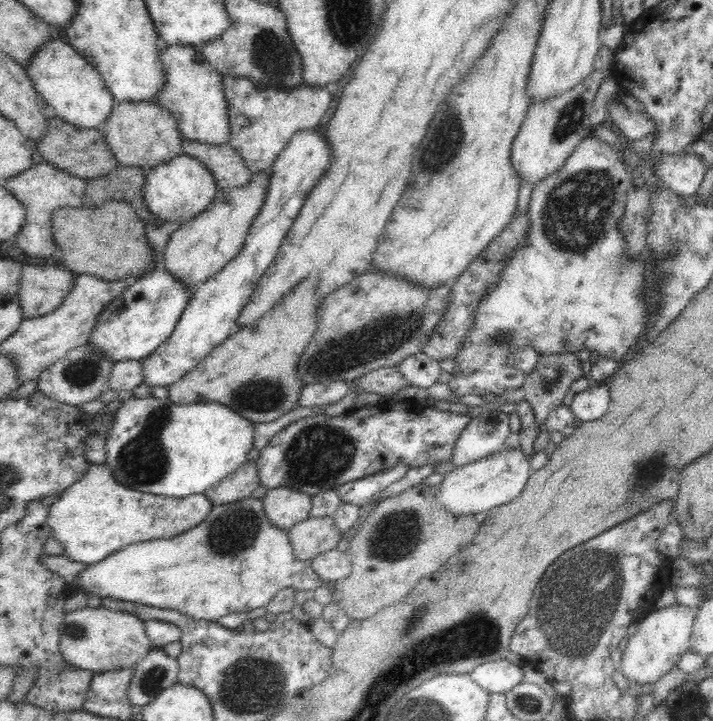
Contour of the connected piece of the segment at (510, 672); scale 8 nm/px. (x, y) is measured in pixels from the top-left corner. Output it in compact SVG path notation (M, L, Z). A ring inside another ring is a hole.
M506 659L486 662L469 672L470 679L489 693L504 693L522 682L522 669Z

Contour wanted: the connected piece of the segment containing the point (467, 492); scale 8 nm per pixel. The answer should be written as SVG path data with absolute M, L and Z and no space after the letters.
M502 447L484 458L455 467L446 472L441 482L436 484L438 502L442 503L444 510L456 516L487 513L492 507L506 504L522 492L532 473L530 459L531 457L526 458L520 447Z

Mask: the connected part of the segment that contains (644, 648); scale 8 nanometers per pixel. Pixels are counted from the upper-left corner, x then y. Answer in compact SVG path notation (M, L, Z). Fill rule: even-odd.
M677 601L662 609L653 608L639 619L639 628L622 655L617 655L619 671L624 673L631 684L654 684L660 676L677 666L681 656L690 649L689 638L692 632L696 609Z

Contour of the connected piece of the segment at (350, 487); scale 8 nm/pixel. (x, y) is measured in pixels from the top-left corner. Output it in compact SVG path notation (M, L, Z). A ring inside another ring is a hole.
M400 463L394 468L384 469L358 480L351 480L336 488L338 497L343 503L350 503L360 507L375 498L383 490L386 490L392 482L400 480L408 470L406 464Z

